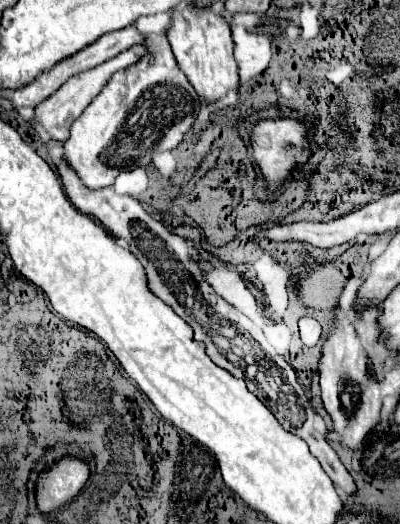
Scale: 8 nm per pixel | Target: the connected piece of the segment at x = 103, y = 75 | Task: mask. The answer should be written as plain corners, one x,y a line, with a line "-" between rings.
136,44
134,48
128,48
126,52
120,52
118,56
106,60
104,64
100,64
100,66
96,66
96,68
92,68
92,70
86,70
86,72
80,72
78,76
70,78
62,88
58,88
58,92
54,92
54,94
52,94
50,98
46,98
42,104
34,106
34,116
32,116
32,122
30,122
34,134
36,134
36,128
40,126
40,128
44,128
44,130
50,134
52,140
64,142
64,140
68,138
68,128
70,128
70,124
84,112
84,108
90,104
92,96
96,96
96,94
106,86
106,82
110,80
110,76
112,76
114,72
118,72
118,70
122,70
122,68
134,64
144,52
146,52
144,46
142,46
142,44

